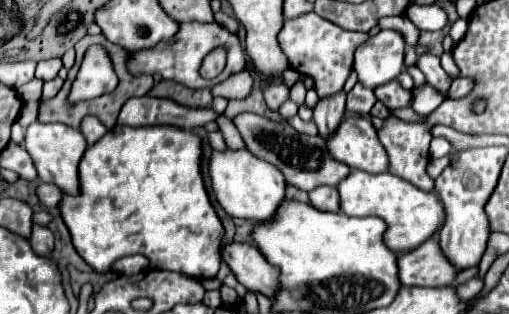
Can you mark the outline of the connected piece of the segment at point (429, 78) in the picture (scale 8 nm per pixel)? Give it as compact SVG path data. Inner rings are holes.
M422 54L422 56L418 56L416 66L424 72L426 82L428 82L430 86L434 86L434 88L438 88L438 90L442 90L442 92L448 90L448 86L450 86L450 76L448 76L448 74L444 72L444 68L440 66L440 58L438 58L438 56L434 56L434 54Z

